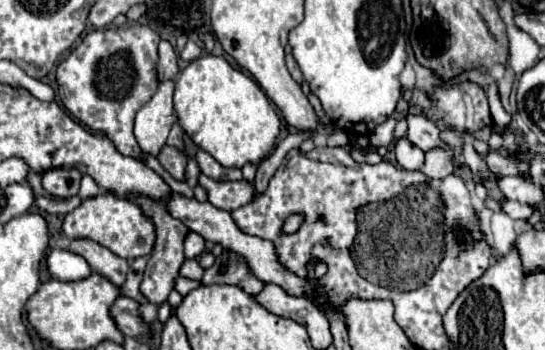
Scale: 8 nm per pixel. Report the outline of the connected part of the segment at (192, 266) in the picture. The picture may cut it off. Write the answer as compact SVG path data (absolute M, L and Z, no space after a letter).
M185 259L183 265L181 265L179 275L181 275L181 277L187 277L187 279L193 279L193 281L199 281L201 275L203 275L203 269L199 267L197 259Z

